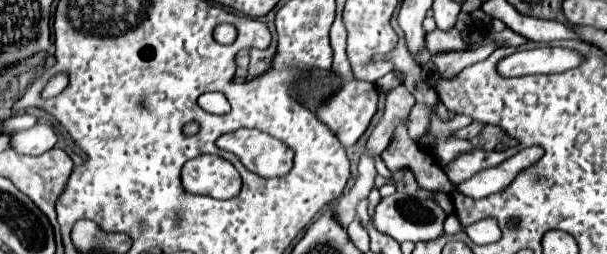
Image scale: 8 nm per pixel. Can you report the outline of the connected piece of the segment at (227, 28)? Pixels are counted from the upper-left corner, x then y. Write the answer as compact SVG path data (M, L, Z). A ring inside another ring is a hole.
M220 24L220 26L214 30L214 38L216 38L220 44L232 44L232 42L236 40L236 30L234 30L234 26L230 26L230 24ZM230 32L234 32L232 40L228 40Z

